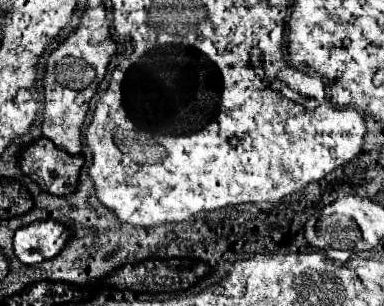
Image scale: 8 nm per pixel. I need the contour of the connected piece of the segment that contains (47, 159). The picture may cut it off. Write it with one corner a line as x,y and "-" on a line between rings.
46,137
26,147
20,157
20,169
50,195
70,195
78,187
84,155
70,155
50,143

